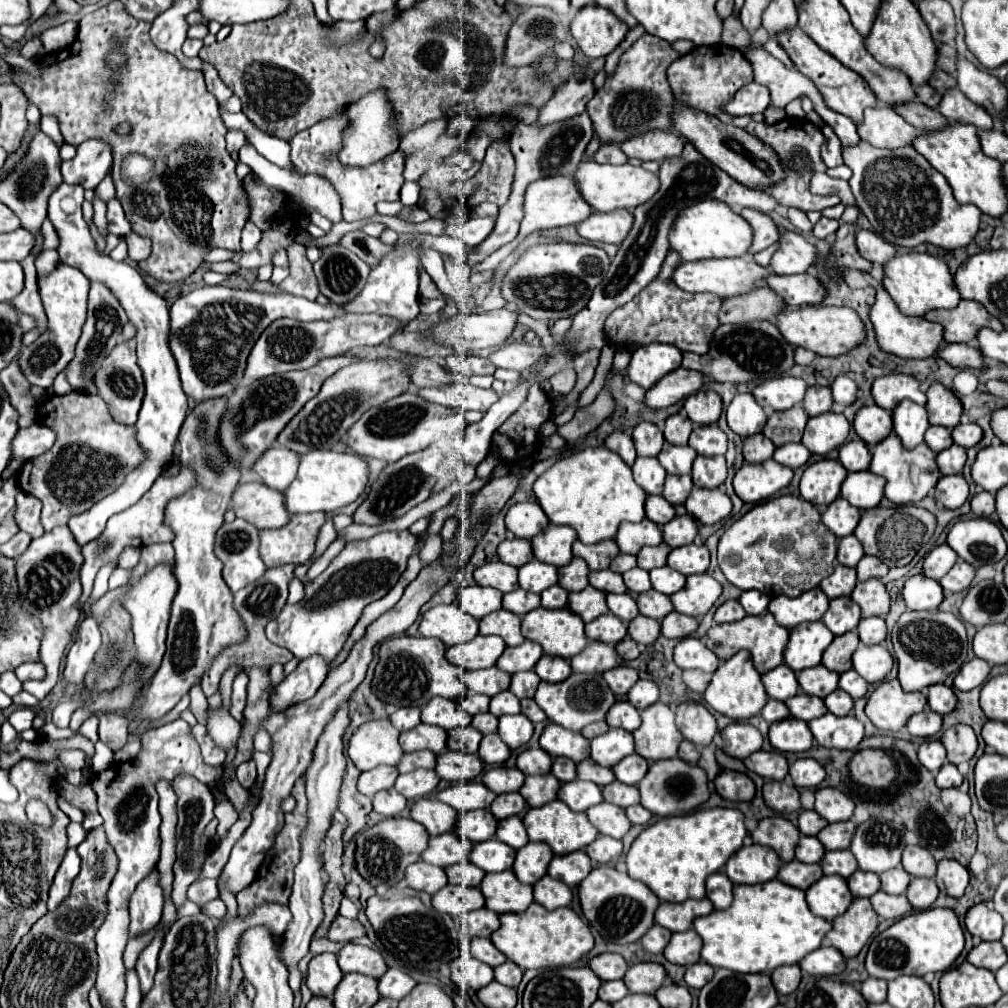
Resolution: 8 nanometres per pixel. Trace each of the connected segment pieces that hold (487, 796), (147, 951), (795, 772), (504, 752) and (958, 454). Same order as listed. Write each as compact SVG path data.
M469 781L469 783L455 783L447 789L437 793L437 799L451 805L457 811L473 811L473 809L487 809L497 795L487 789L483 783Z
M159 923L159 931L157 931L153 943L141 951L139 961L135 965L143 995L153 987L153 977L157 971L157 955L161 949L161 931L163 931L163 923Z
M803 757L797 759L791 767L789 767L789 775L793 779L795 787L819 787L821 781L825 779L825 769L811 757Z
M491 733L491 735L484 735L481 739L478 755L483 763L487 765L501 765L509 759L511 751L509 747L501 741L501 737L497 733Z
M951 445L949 449L937 453L937 467L941 471L941 475L959 475L963 471L963 465L967 461L965 449Z

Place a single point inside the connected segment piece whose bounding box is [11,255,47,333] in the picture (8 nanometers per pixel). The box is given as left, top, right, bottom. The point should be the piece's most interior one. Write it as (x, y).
(29, 302)

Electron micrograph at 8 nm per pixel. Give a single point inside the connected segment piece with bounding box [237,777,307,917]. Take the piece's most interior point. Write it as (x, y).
(275, 877)

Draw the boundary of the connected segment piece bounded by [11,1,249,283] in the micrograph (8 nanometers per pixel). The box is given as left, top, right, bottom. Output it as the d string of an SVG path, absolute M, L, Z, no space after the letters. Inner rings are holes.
M113 1L113 3L101 7L101 9L93 11L93 13L87 13L87 15L79 21L77 41L73 41L73 43L65 49L65 51L67 51L65 59L63 59L63 49L61 49L61 51L49 53L49 55L45 55L41 61L37 61L37 67L39 67L39 75L37 75L37 77L25 73L25 69L21 69L21 67L13 67L11 73L17 73L17 75L13 75L13 79L21 85L21 89L25 91L25 95L39 107L41 115L53 115L53 117L57 117L59 127L61 127L61 133L63 133L63 137L65 137L65 143L69 143L69 145L75 147L75 145L81 145L81 143L87 141L87 139L109 141L109 147L113 149L113 167L111 167L111 175L113 175L113 185L115 185L115 189L117 189L117 199L121 201L123 211L125 211L129 223L133 225L133 231L139 233L139 235L143 235L143 237L149 237L149 239L153 241L153 253L149 255L149 259L145 259L145 261L139 263L139 269L143 269L145 273L149 273L149 275L155 277L157 281L163 281L163 283L181 283L181 281L185 281L189 275L193 275L193 273L197 271L197 267L203 263L203 255L205 255L207 251L211 251L211 249L215 249L215 247L227 247L227 249L239 251L241 229L243 229L245 221L249 219L249 205L243 205L243 207L239 209L239 205L235 203L235 197L243 191L243 187L241 187L241 183L237 181L237 175L235 175L235 161L231 159L231 155L229 155L227 149L225 149L225 133L227 133L227 127L225 127L223 121L221 121L221 115L219 115L219 107L217 107L215 95L209 93L207 87L205 87L203 71L183 69L183 65L177 61L175 55L169 55L169 53L165 53L165 51L159 51L159 49L151 43L149 27L151 27L151 23L147 23L147 21L137 21L137 19L133 19L131 15L127 15L125 9L123 9L123 5L121 5L121 1ZM117 43L121 43L121 53L125 53L127 59L125 59L125 63L123 63L121 67L109 69L109 67L105 65L105 57L109 55L109 51L117 49ZM121 121L129 121L129 123L131 123L133 131L131 131L129 135L115 135L113 127L115 127L117 123L121 123ZM127 153L143 153L143 155L147 155L149 159L155 161L153 179L151 179L149 183L143 183L143 185L129 185L129 183L125 183L125 181L121 179L121 161L123 161L123 157L125 157Z

